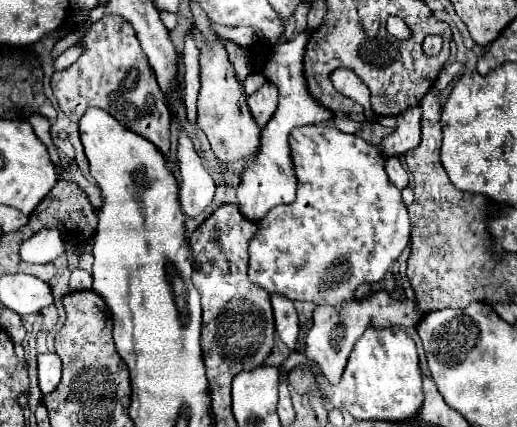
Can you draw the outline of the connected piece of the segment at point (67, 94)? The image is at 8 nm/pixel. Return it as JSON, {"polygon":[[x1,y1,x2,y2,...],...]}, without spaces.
{"polygon":[[106,16,90,26,82,44,86,52,80,60,64,70,56,70,52,76,52,90,64,114,72,122,78,122,90,106,98,106,132,132,150,140,164,156,168,156,170,114,160,88,156,88,152,66,140,48,134,28,126,20,120,20,120,16]]}

